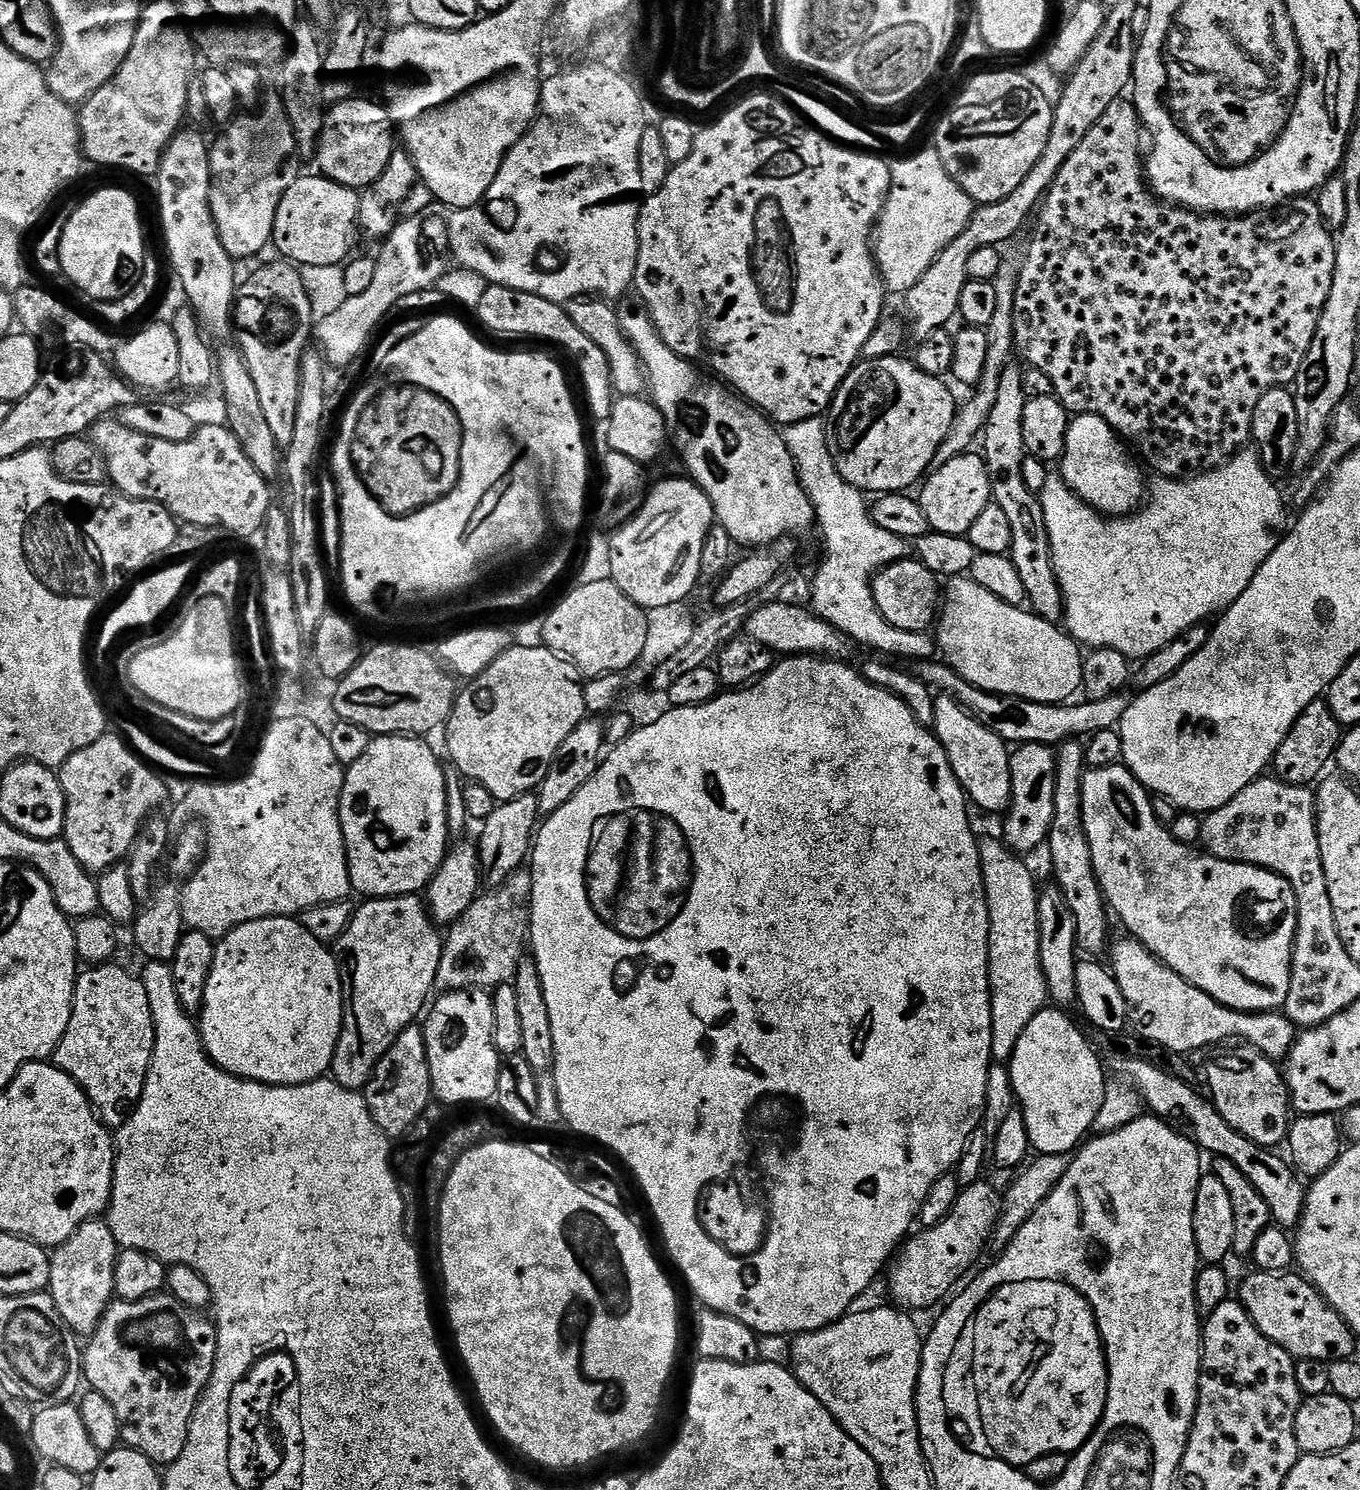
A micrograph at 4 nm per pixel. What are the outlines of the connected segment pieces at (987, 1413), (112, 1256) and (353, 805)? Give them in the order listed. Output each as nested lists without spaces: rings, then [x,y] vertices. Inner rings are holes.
[[[1062,1282],[1016,1284],[1016,1287],[1004,1288],[998,1296],[979,1307],[976,1380],[979,1381],[984,1424],[992,1444],[1008,1460],[1055,1456],[1059,1448],[1074,1448],[1080,1444],[1093,1426],[1100,1424],[1110,1395],[1108,1357],[1104,1354],[1096,1315],[1092,1313],[1087,1298]]]
[[[107,1219],[87,1220],[66,1242],[62,1242],[51,1253],[50,1282],[47,1291],[52,1297],[58,1314],[66,1326],[77,1337],[87,1338],[95,1332],[100,1320],[106,1314],[108,1305],[113,1303],[114,1266],[118,1255],[118,1245],[110,1230]]]
[[[378,736],[375,737],[371,742],[370,746],[366,750],[366,754],[362,754],[362,758],[358,758],[358,762],[347,765],[344,774],[344,785],[342,786],[342,794],[340,795],[340,825],[342,826],[342,834],[344,835],[344,841],[346,842],[346,854],[348,855],[348,873],[350,874],[350,882],[352,883],[352,892],[358,894],[361,892],[361,897],[364,898],[383,898],[386,896],[411,896],[413,894],[420,894],[427,889],[428,885],[431,884],[432,879],[436,877],[436,871],[442,866],[444,857],[448,855],[450,851],[450,833],[448,830],[448,799],[446,798],[446,782],[443,780],[442,774],[442,760],[441,757],[436,757],[432,753],[432,748],[428,744],[423,744],[423,739],[414,736]]]

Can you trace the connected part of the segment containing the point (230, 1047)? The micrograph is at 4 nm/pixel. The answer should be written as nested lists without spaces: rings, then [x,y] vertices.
[[[275,916],[274,918],[262,918],[258,922],[246,922],[230,934],[223,936],[216,944],[214,966],[210,966],[210,978],[206,982],[206,998],[198,1013],[198,1027],[200,1041],[203,1042],[208,1057],[216,1063],[217,1068],[243,1080],[253,1080],[263,1084],[298,1086],[306,1082],[314,1082],[329,1075],[343,1025],[344,987],[340,981],[339,963],[330,951],[329,945],[318,942],[318,938],[313,938],[310,930],[303,928],[299,919],[291,916]]]

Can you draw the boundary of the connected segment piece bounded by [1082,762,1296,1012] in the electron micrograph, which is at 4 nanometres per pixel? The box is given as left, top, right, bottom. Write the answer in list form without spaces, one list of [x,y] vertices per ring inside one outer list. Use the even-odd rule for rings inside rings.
[[[1123,763],[1107,764],[1105,768],[1089,767],[1082,782],[1082,814],[1086,838],[1090,842],[1092,869],[1100,883],[1105,901],[1122,923],[1128,927],[1127,935],[1138,940],[1152,951],[1167,968],[1173,968],[1183,980],[1188,980],[1198,990],[1210,994],[1219,1004],[1239,1012],[1274,1012],[1283,1009],[1290,994],[1290,974],[1292,973],[1292,947],[1296,941],[1296,899],[1294,890],[1286,878],[1274,874],[1265,868],[1256,868],[1252,864],[1239,864],[1233,860],[1223,860],[1210,856],[1207,852],[1191,844],[1183,844],[1172,837],[1169,825],[1159,821],[1154,814],[1153,797],[1147,788],[1138,782],[1138,778]]]

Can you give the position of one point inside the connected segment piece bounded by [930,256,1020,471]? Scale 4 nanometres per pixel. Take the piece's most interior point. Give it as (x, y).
(971, 418)

